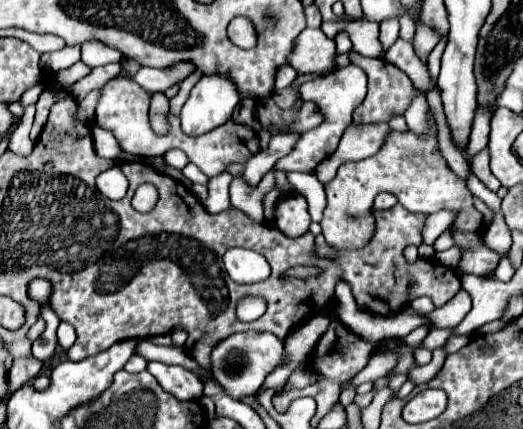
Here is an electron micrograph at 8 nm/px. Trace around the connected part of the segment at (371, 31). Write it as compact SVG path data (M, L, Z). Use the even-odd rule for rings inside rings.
M366 18L355 22L335 22L335 24L321 24L321 30L335 38L337 32L345 30L349 32L349 38L353 42L353 50L363 56L383 58L383 48L379 42L379 23L368 21Z

